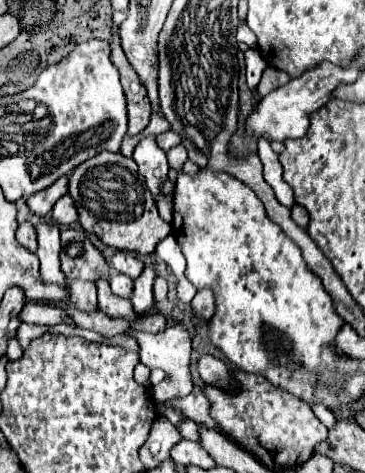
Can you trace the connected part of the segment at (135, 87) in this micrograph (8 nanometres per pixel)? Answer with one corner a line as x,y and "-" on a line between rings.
114,25
114,39
112,39
112,63
116,65
116,69
120,71
120,81
128,99
128,135
138,135
146,129
152,109
150,109
150,101
146,97
146,89
142,87
138,75
134,73
134,69
130,67
120,41
118,41
118,33
116,33
116,25

